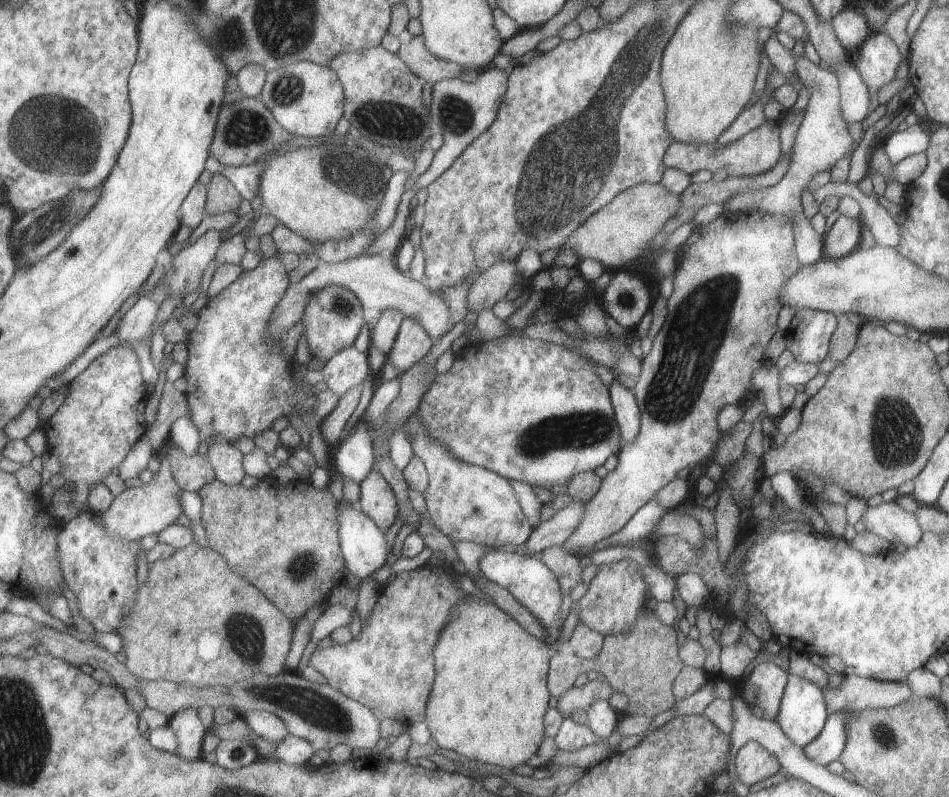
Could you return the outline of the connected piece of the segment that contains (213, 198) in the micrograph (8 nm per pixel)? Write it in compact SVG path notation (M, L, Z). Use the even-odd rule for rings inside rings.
M220 173L213 174L207 185L207 197L206 215L226 214L226 212L237 214L243 198L231 180Z

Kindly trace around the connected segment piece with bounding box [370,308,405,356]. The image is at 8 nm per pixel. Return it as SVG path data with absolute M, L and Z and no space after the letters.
M392 308L384 310L370 330L370 346L374 346L387 356L404 318L400 310L392 310Z

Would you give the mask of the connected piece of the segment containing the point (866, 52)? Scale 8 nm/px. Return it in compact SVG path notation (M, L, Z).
M888 33L871 34L860 46L855 68L860 72L867 88L870 88L872 100L876 98L878 88L896 78L902 60L904 56Z

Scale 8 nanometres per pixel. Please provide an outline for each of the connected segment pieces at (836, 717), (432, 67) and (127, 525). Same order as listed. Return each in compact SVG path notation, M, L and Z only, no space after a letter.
M849 712L829 713L822 732L803 748L804 756L808 756L808 760L820 766L828 766L830 762L838 759L848 738L846 722L844 722L848 714Z
M413 36L408 44L401 45L397 55L408 64L416 76L424 78L432 84L441 80L460 79L464 70L477 70L479 73L485 68L472 68L470 66L460 66L456 62L446 62L442 58L436 58L432 52L426 48L423 36Z
M168 456L161 461L160 470L154 473L152 482L141 486L126 488L114 497L110 508L99 515L100 522L106 526L110 536L118 536L128 542L139 541L142 537L158 534L170 524L176 523L176 518L183 514L180 504L180 492L183 490L176 484Z

